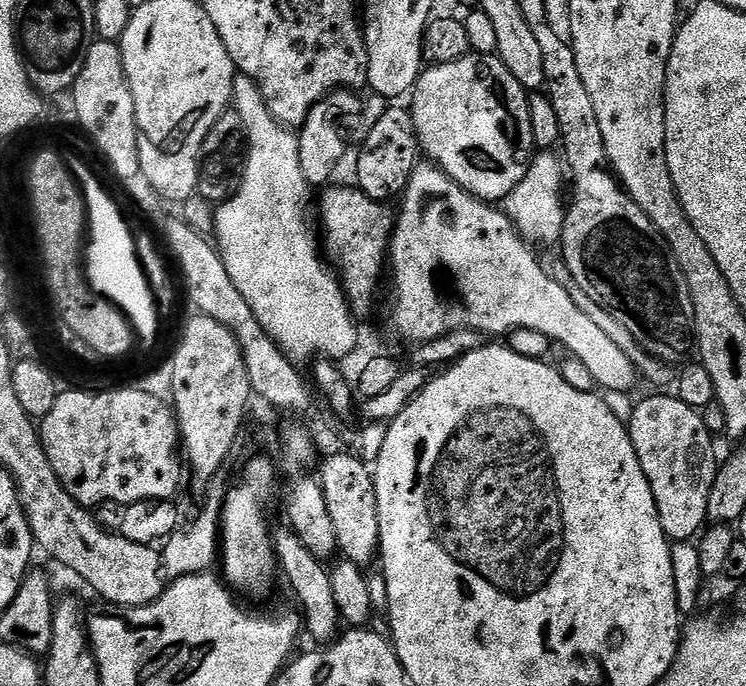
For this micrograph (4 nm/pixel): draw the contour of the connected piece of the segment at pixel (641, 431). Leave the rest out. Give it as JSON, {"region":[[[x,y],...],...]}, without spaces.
{"region":[[[652,395],[656,396],[648,396],[633,407],[632,418],[627,421],[626,427],[634,454],[638,454],[638,462],[642,462],[642,474],[646,474],[646,482],[650,482],[662,530],[669,541],[688,542],[705,527],[708,520],[710,490],[718,471],[716,448],[712,445],[714,434],[706,430],[703,415],[697,409],[686,406],[679,396]]]}

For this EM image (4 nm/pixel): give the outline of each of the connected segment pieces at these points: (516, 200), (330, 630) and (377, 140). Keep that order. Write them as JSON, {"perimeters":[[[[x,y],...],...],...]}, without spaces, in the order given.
{"perimeters":[[[[548,150],[537,151],[522,182],[518,182],[518,186],[514,186],[514,190],[510,190],[510,194],[502,201],[503,211],[519,232],[521,240],[537,249],[555,249],[564,233],[566,206],[560,202],[560,186],[563,182],[565,185],[566,168],[559,155],[552,155],[556,154]]],[[[287,526],[273,527],[271,533],[272,548],[276,551],[279,571],[282,576],[288,579],[289,586],[296,591],[296,596],[300,599],[298,608],[302,613],[303,627],[314,639],[324,640],[320,642],[331,641],[341,631],[342,621],[338,602],[334,602],[334,590],[330,587],[330,571],[326,567],[325,561],[319,560],[314,554],[310,554],[310,550],[306,550],[306,546],[302,546],[298,534],[294,534],[292,528]]],[[[407,107],[388,108],[373,122],[372,129],[364,136],[364,145],[356,156],[355,187],[372,200],[395,201],[410,182],[412,171],[421,156],[411,111]]]]}

